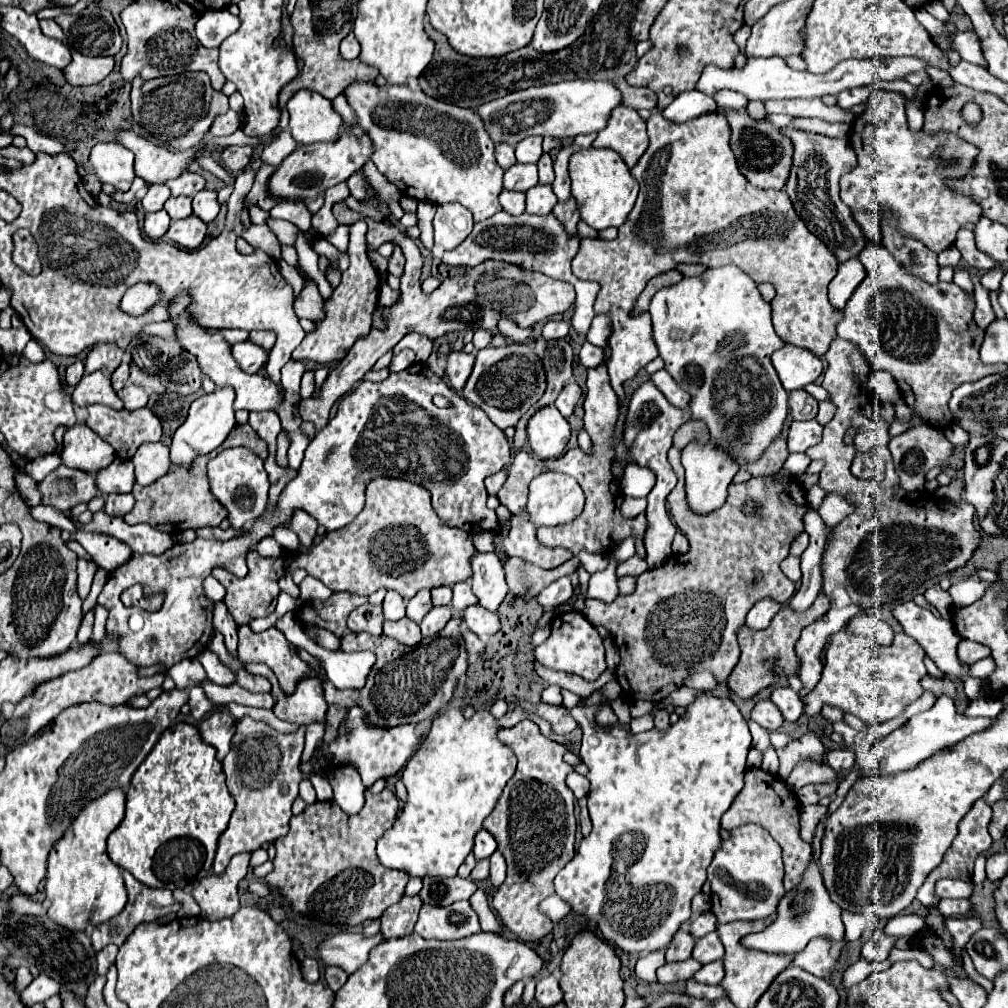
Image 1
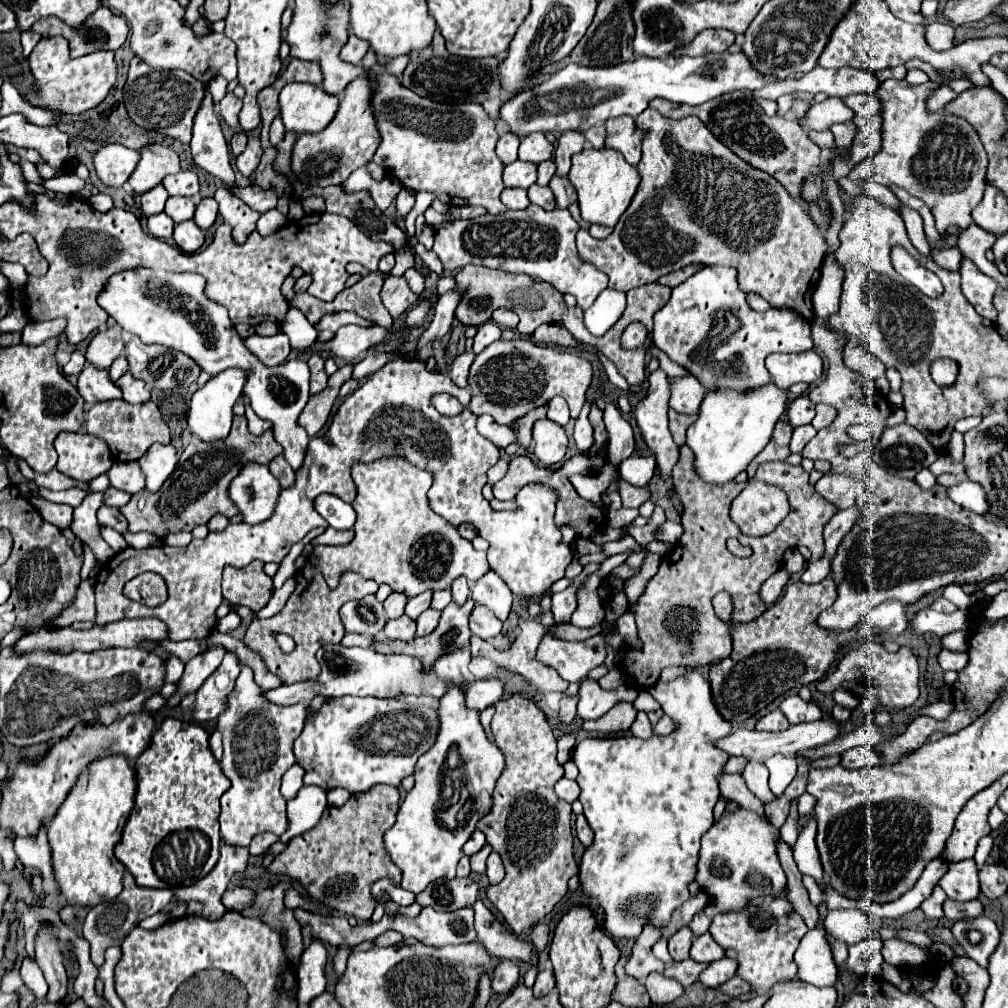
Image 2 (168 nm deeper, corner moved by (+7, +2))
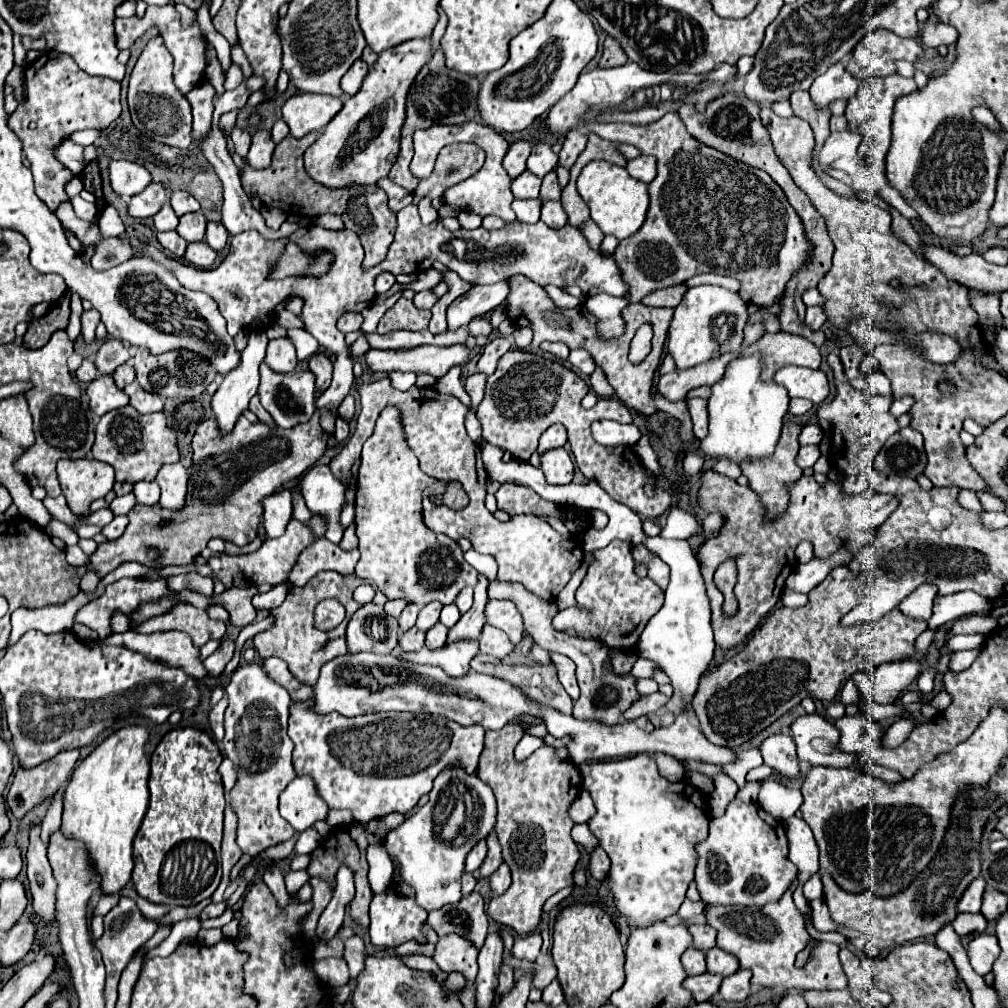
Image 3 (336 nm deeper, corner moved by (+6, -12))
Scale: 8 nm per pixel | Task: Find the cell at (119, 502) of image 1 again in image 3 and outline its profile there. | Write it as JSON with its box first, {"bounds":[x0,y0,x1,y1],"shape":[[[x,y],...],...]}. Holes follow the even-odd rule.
{"bounds":[109,493,135,515],"shape":[[[131,493],[123,495],[123,497],[115,497],[109,505],[109,509],[113,511],[113,515],[127,515],[131,509],[135,507],[135,497]]]}

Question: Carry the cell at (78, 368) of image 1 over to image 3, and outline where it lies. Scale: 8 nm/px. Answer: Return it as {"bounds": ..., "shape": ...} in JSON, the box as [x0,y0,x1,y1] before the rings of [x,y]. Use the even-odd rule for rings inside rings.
{"bounds":[75,359,97,383],"shape":[[[85,359],[85,361],[81,363],[81,367],[75,371],[75,377],[77,377],[77,381],[81,381],[81,383],[93,381],[93,379],[97,377],[97,371],[95,371],[93,361],[91,361],[91,359]]]}

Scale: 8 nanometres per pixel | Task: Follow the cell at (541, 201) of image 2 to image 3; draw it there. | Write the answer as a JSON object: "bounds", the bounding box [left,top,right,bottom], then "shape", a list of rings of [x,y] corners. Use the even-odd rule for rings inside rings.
{"bounds":[541,201,567,229],"shape":[[[543,201],[541,205],[541,221],[553,229],[559,229],[567,223],[567,215],[561,209],[559,201]]]}

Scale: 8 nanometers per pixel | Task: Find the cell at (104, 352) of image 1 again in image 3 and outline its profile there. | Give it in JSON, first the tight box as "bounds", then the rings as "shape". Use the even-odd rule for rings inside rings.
{"bounds":[95,339,131,375],"shape":[[[107,339],[97,355],[95,355],[95,367],[97,367],[97,373],[99,375],[113,375],[113,371],[123,363],[127,361],[131,355],[129,355],[129,345],[119,341],[119,339]]]}

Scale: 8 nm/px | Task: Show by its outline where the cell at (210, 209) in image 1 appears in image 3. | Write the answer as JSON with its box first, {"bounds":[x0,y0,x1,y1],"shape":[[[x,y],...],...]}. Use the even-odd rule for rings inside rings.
{"bounds":[205,221,229,251],"shape":[[[209,221],[209,223],[207,223],[205,241],[207,241],[207,245],[209,245],[211,249],[221,251],[221,249],[225,247],[225,243],[227,243],[227,237],[229,237],[229,233],[227,233],[227,229],[223,227],[223,223],[219,223],[219,221]]]}

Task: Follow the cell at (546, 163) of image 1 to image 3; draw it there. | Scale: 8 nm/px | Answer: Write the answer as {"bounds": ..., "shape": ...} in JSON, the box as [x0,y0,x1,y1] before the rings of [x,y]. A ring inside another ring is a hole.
{"bounds":[541,171,561,201],"shape":[[[551,171],[549,175],[543,177],[541,199],[553,199],[553,201],[559,201],[559,199],[561,199],[561,189],[559,189],[559,183],[557,183],[557,175],[555,175],[555,171]]]}

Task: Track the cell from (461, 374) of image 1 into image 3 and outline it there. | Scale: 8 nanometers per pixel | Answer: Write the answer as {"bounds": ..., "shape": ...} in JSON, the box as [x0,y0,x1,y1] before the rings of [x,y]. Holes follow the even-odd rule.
{"bounds":[465,373,487,407],"shape":[[[473,373],[473,375],[469,375],[465,379],[465,391],[469,393],[473,407],[477,407],[481,403],[481,399],[483,399],[485,379],[487,379],[487,375],[483,375],[483,373]]]}

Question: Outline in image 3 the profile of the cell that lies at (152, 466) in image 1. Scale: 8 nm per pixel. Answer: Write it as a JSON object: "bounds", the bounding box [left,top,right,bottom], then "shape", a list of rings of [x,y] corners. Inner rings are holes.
{"bounds":[155,463,189,509],"shape":[[[171,463],[163,465],[155,477],[155,481],[161,487],[161,499],[159,505],[167,509],[183,507],[185,503],[185,493],[187,493],[187,481],[189,473],[181,463]]]}

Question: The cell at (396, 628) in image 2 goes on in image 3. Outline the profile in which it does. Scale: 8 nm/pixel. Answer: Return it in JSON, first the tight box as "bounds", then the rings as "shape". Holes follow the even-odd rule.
{"bounds":[399,627,425,651],"shape":[[[411,627],[409,631],[399,635],[399,647],[403,651],[419,651],[425,645],[425,633],[417,627]]]}

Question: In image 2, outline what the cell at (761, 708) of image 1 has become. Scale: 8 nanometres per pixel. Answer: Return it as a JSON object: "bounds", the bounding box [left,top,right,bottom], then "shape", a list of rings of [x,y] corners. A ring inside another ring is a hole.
{"bounds":[756,711,790,731],"shape":[[[772,711],[768,715],[764,715],[758,723],[756,723],[756,731],[784,731],[788,729],[790,723],[788,719],[782,715],[782,711]]]}

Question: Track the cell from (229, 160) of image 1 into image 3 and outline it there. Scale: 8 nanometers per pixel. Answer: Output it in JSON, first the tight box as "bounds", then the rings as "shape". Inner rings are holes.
{"bounds":[231,129,251,157],"shape":[[[233,129],[233,133],[231,133],[231,139],[233,139],[233,149],[235,149],[235,153],[239,155],[239,157],[245,157],[247,155],[247,151],[249,151],[249,147],[251,147],[251,133],[249,131],[245,131],[245,129]]]}

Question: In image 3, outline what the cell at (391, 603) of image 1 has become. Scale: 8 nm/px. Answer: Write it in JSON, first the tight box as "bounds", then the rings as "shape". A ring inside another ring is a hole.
{"bounds":[399,605,419,633],"shape":[[[407,605],[407,607],[401,611],[401,615],[399,615],[399,631],[401,631],[401,633],[407,631],[407,629],[411,629],[411,627],[415,625],[417,613],[419,613],[419,607],[415,607],[415,605]]]}

